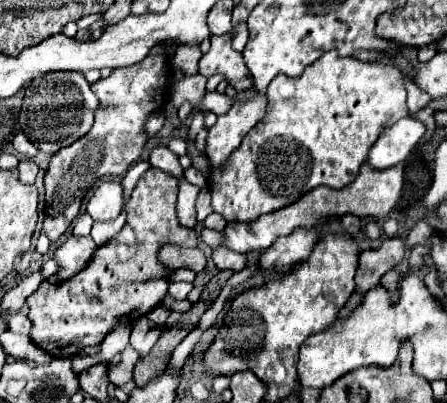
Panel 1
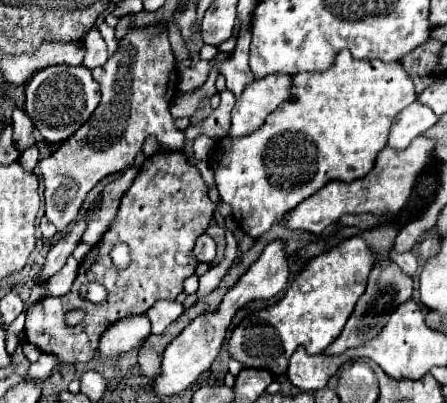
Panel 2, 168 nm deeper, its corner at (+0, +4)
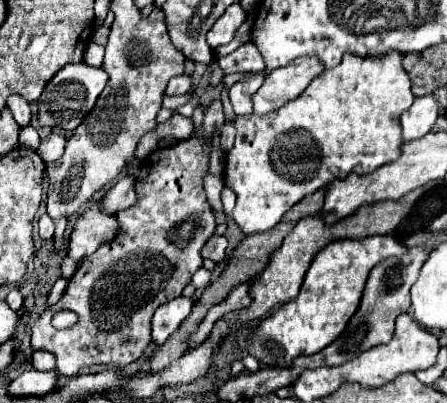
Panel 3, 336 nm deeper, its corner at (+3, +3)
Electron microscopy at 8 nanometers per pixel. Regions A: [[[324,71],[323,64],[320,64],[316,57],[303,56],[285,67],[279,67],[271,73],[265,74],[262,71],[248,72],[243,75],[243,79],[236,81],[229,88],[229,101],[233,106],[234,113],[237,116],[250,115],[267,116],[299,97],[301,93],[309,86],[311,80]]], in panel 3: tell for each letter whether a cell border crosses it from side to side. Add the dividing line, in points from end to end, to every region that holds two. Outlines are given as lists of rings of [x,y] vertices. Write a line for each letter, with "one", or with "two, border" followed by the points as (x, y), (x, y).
A: two, border (266, 74), (258, 89), (251, 96), (252, 113)

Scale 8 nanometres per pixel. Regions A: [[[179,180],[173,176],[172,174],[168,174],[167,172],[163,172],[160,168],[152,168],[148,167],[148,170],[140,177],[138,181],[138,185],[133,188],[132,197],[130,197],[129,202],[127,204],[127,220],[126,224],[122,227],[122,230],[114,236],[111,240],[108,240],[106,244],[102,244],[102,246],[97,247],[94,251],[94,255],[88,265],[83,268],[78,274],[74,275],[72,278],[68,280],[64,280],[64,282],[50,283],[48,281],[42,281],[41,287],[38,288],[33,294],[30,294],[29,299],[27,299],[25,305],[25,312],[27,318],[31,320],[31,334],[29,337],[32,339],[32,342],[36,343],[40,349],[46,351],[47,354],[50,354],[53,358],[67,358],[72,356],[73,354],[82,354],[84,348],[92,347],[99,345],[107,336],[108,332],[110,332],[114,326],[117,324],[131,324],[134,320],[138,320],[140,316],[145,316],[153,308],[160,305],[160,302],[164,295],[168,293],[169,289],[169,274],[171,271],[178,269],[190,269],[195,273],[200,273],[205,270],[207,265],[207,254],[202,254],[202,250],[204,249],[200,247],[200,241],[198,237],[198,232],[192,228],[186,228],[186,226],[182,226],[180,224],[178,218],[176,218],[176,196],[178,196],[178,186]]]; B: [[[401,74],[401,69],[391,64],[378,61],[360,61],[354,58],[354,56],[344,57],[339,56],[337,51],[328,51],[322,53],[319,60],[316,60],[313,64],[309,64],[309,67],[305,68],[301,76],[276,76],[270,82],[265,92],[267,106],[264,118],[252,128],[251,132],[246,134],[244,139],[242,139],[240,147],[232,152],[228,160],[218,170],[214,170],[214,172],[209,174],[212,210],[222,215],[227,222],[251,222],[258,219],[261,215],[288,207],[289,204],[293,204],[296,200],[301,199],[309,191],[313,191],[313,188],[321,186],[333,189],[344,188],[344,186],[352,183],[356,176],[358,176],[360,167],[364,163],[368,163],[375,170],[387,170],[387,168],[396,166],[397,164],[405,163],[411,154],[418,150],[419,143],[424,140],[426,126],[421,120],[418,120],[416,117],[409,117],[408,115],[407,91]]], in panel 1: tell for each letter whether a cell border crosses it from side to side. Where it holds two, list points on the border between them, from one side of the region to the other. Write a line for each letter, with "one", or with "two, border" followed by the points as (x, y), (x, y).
A: two, border (199, 246), (184, 247), (171, 242), (164, 243), (156, 251), (156, 258), (171, 270)
B: two, border (408, 117), (401, 117), (379, 134), (367, 151), (366, 162)

